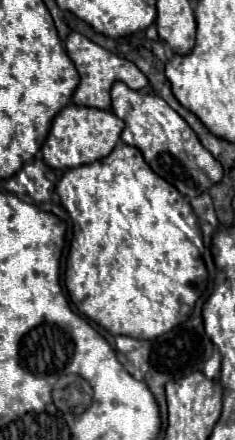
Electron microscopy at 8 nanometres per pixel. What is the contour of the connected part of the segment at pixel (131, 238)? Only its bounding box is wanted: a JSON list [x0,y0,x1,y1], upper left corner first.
[56,145,208,339]

